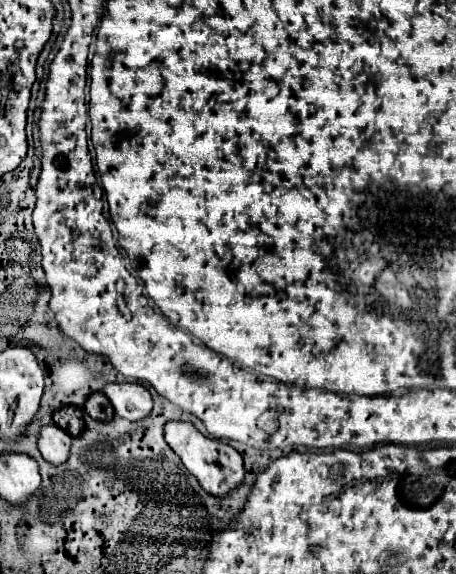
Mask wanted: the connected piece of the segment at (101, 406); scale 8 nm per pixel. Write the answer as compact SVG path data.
M103 392L91 394L91 396L87 398L87 402L83 404L83 410L85 410L91 418L101 420L101 422L109 422L109 420L115 416L115 412L113 412L113 408L111 408L111 402L105 398Z

